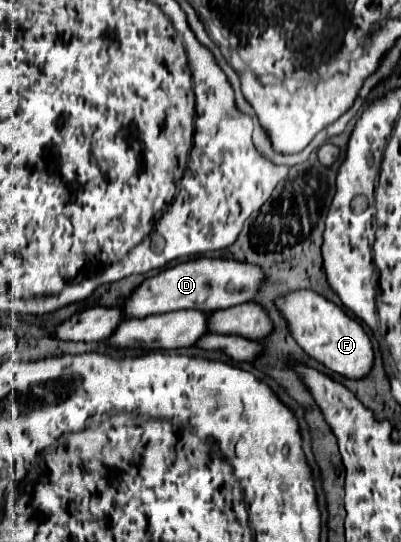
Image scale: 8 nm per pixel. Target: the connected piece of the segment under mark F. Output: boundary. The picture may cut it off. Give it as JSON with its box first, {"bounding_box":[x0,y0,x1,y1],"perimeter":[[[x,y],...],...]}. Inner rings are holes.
{"bounding_box":[276,290,374,380],"perimeter":[[[298,290],[284,298],[278,298],[276,304],[288,320],[294,340],[302,346],[302,350],[308,356],[324,364],[328,370],[350,380],[366,378],[372,372],[374,348],[368,334],[354,318],[346,316],[344,310],[338,308],[334,302],[328,302],[312,290]]]}

